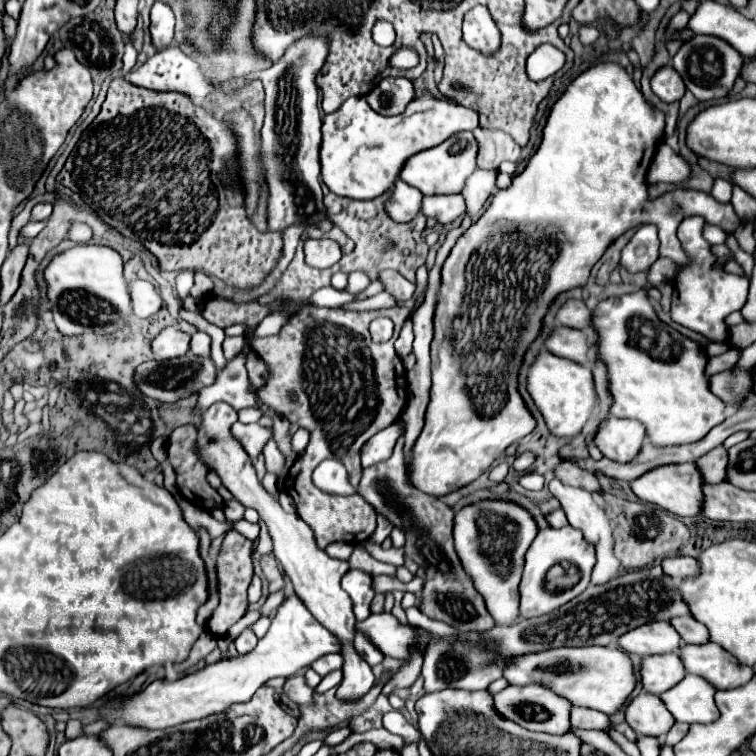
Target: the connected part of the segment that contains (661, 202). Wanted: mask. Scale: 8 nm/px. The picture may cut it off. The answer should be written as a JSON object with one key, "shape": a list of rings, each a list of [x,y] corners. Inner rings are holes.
{"shape":[[[612,62],[596,64],[580,74],[552,106],[542,144],[524,172],[512,178],[510,188],[498,190],[490,208],[458,238],[442,268],[442,288],[434,316],[430,406],[410,464],[412,484],[420,492],[444,496],[470,484],[482,476],[510,444],[522,440],[536,428],[536,418],[518,392],[518,372],[524,354],[538,338],[542,316],[546,316],[552,302],[562,292],[584,286],[592,266],[620,234],[638,222],[656,224],[660,256],[674,260],[678,266],[686,266],[690,258],[676,238],[676,228],[682,218],[698,214],[728,232],[742,224],[732,204],[722,204],[700,190],[678,188],[648,202],[646,172],[662,136],[662,112],[646,102],[626,70]],[[496,234],[518,234],[520,244],[528,244],[528,238],[556,244],[558,256],[548,270],[544,300],[538,312],[540,318],[528,322],[530,330],[526,332],[524,352],[500,364],[500,368],[494,370],[494,378],[488,378],[494,374],[488,372],[472,380],[472,374],[462,370],[460,354],[452,344],[454,320],[460,316],[466,296],[466,264],[480,244]]]}

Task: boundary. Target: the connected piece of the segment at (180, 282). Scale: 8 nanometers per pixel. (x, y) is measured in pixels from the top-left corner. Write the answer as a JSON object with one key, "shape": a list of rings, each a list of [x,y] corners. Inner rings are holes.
{"shape":[[[182,271],[176,277],[176,291],[182,301],[189,296],[189,291],[193,286],[193,282],[194,273],[191,271]]]}

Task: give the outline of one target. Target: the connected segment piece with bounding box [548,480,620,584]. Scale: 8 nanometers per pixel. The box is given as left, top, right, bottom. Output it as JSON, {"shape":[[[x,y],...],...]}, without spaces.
{"shape":[[[552,480],[550,484],[550,492],[560,500],[560,506],[562,510],[566,512],[566,518],[570,522],[570,526],[578,528],[584,532],[586,540],[594,542],[596,546],[596,556],[598,556],[598,562],[592,570],[592,584],[604,584],[610,580],[610,574],[614,574],[618,568],[620,568],[620,562],[616,560],[614,552],[612,552],[612,544],[614,544],[614,538],[612,538],[612,526],[610,526],[610,520],[608,516],[604,514],[604,510],[596,504],[596,498],[594,494],[582,490],[582,488],[574,488],[574,486],[564,486],[562,482],[558,480]]]}

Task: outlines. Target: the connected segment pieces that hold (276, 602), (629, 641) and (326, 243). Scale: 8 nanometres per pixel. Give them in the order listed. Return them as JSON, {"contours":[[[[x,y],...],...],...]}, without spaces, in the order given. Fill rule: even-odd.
{"contours":[[[[281,590],[277,593],[270,595],[261,608],[261,617],[269,617],[274,611],[282,604],[284,600],[284,592]]],[[[650,622],[626,632],[620,638],[620,648],[638,656],[678,652],[678,646],[682,646],[682,638],[670,622]]],[[[306,240],[304,242],[306,264],[316,269],[330,268],[334,262],[342,258],[340,246],[334,240]]]]}

